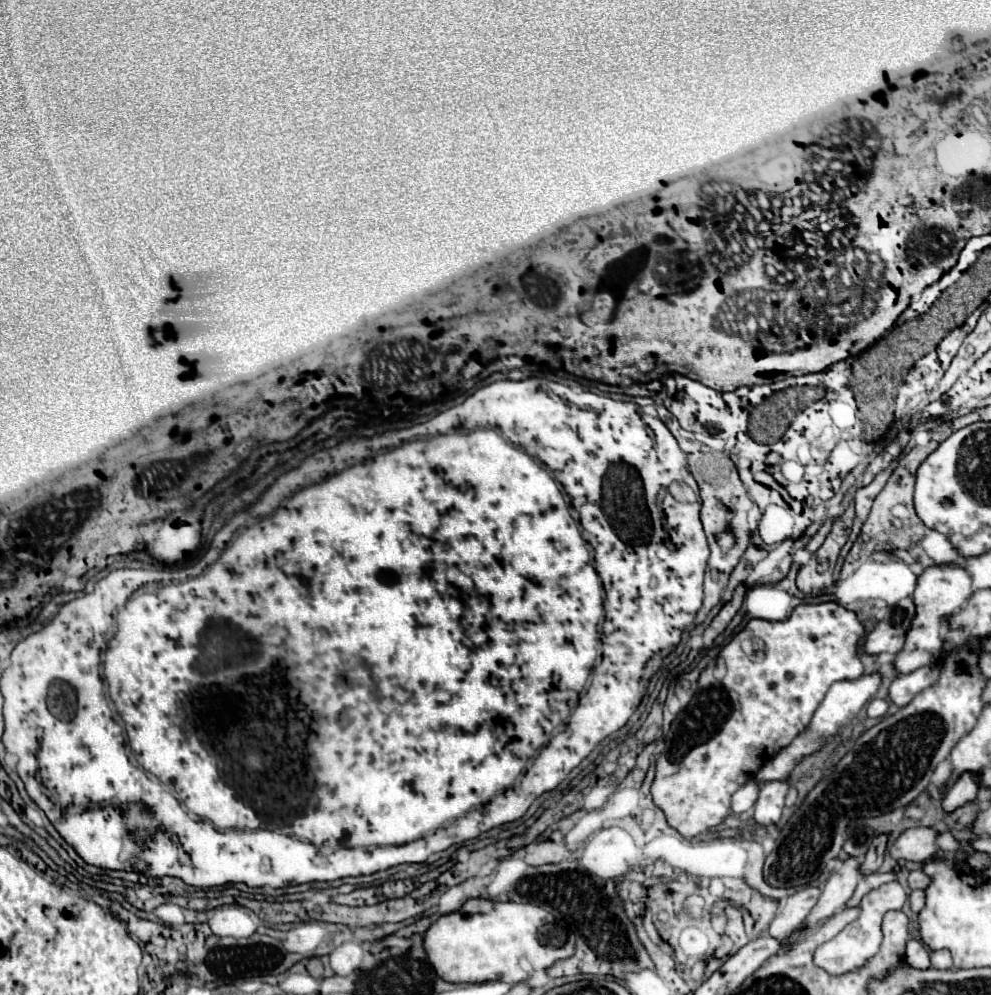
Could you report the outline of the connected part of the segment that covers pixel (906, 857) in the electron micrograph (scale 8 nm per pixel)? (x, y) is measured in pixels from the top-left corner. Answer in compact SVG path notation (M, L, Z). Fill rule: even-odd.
M915 827L907 829L905 833L899 835L899 839L889 847L889 853L893 859L903 859L903 861L917 861L925 863L935 857L937 845L935 845L937 831L929 827Z

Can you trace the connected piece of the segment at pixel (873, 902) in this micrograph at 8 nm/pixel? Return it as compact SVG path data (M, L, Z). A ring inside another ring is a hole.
M893 881L893 883L887 883L887 885L881 885L879 889L867 893L861 901L861 915L849 923L841 933L837 933L831 941L823 943L815 955L813 955L813 961L817 967L825 969L827 973L831 975L843 975L847 971L855 971L859 969L861 965L865 965L867 959L871 959L877 951L879 951L879 945L881 945L881 939L883 939L883 933L881 933L881 923L883 923L883 917L887 911L895 911L895 909L901 909L905 905L905 891L903 887Z

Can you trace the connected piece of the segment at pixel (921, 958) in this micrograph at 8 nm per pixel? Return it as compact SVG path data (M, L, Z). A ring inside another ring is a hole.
M909 941L907 943L907 953L905 953L905 961L915 967L915 969L927 969L929 965L929 951L919 943L919 941Z

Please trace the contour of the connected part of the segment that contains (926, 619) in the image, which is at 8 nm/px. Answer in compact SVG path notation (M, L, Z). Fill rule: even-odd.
M931 565L927 567L919 579L917 579L917 589L913 593L913 601L917 605L917 615L911 623L911 629L907 631L905 647L901 653L895 655L895 667L899 673L911 673L919 667L937 663L941 659L941 635L943 635L943 625L949 615L959 611L965 601L971 595L971 575L959 567L959 565Z

